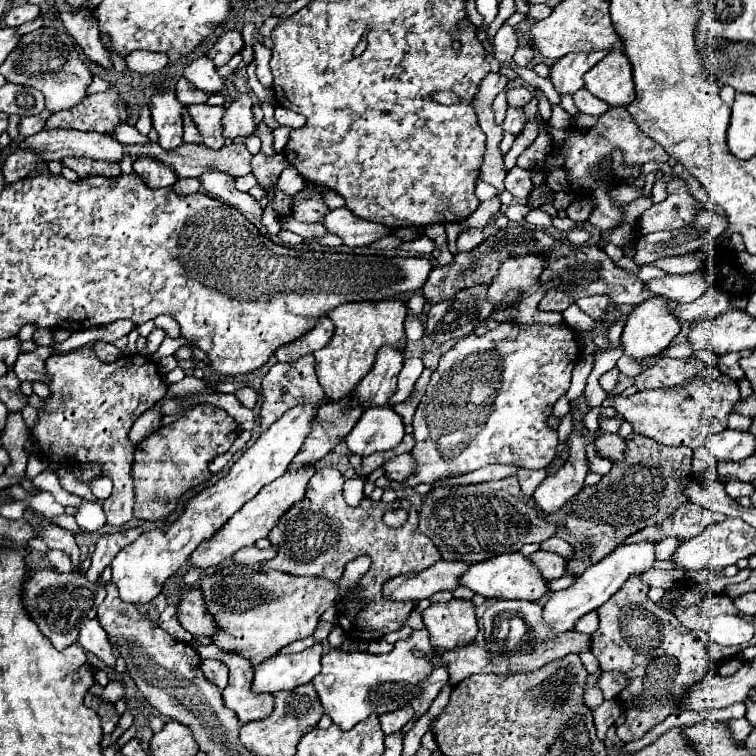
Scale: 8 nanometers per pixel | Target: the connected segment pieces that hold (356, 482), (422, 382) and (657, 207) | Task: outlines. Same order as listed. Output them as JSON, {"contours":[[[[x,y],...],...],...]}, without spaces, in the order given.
{"contours":[[[[348,478],[344,482],[344,500],[350,504],[350,506],[358,506],[362,496],[364,496],[364,480],[366,478]]],[[[424,368],[422,376],[418,378],[418,382],[416,382],[416,386],[414,386],[412,396],[410,396],[406,402],[400,402],[400,404],[394,404],[394,406],[392,406],[394,412],[402,416],[404,424],[410,424],[410,422],[412,422],[412,416],[414,416],[414,412],[416,412],[416,408],[418,408],[418,402],[422,400],[422,394],[424,394],[424,390],[426,390],[426,386],[428,386],[430,374],[432,374],[432,372],[430,372],[428,368]]],[[[682,178],[668,182],[668,198],[662,204],[652,204],[638,220],[634,238],[656,230],[676,230],[694,222],[702,204],[690,194],[688,184]]]]}

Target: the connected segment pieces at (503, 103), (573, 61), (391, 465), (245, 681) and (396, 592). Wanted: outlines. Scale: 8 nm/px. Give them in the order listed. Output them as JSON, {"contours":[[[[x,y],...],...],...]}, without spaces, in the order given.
{"contours":[[[[502,91],[496,96],[492,104],[496,125],[499,125],[499,126],[502,125],[506,116],[507,108],[508,108],[507,95],[505,91]]],[[[598,50],[598,52],[590,52],[590,54],[566,54],[566,58],[560,58],[552,66],[552,74],[550,74],[550,80],[556,88],[556,92],[574,94],[576,90],[580,90],[584,86],[582,76],[592,66],[596,66],[606,54],[610,54],[610,50]]],[[[404,452],[400,456],[390,458],[384,464],[384,470],[386,470],[386,476],[392,478],[392,480],[408,478],[414,472],[414,456],[412,456],[412,452]]],[[[194,646],[202,658],[216,658],[230,668],[230,682],[222,692],[226,708],[234,710],[242,724],[266,718],[272,712],[272,694],[254,694],[250,682],[254,680],[254,666],[238,654],[226,654],[218,646]]],[[[440,560],[438,564],[420,570],[418,574],[400,574],[398,578],[386,580],[382,594],[392,602],[418,602],[440,590],[454,590],[458,586],[458,576],[462,576],[466,568],[466,562]]]]}

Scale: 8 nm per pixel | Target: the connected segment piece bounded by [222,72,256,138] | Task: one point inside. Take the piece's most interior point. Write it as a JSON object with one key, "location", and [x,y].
{"location":[238,122]}

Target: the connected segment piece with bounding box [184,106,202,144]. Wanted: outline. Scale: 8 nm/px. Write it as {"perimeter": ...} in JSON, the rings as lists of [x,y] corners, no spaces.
{"perimeter":[[[184,106],[184,142],[202,144],[202,136],[194,130],[194,122],[188,116],[188,106]]]}

